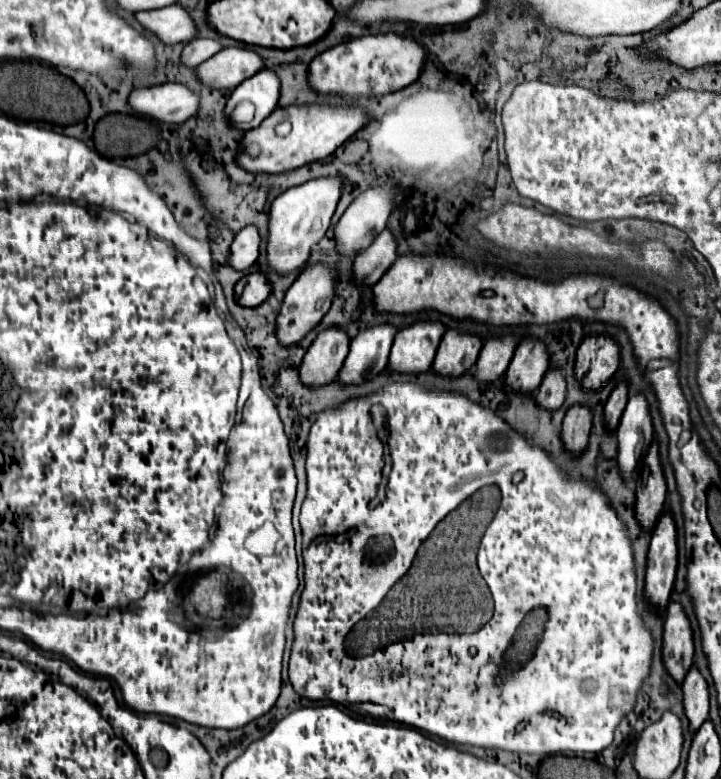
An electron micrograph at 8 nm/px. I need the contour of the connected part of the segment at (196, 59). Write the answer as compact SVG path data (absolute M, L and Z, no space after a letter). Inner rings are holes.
M196 38L196 40L190 40L190 42L184 46L184 50L182 50L182 54L180 54L180 62L182 62L184 66L196 68L196 66L202 64L204 60L212 58L218 50L222 50L222 46L220 46L216 40L210 40L210 38L200 40L200 38Z

